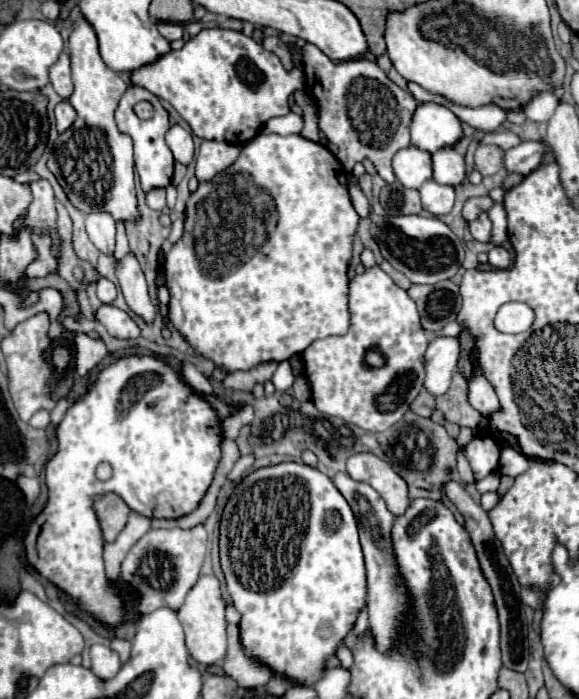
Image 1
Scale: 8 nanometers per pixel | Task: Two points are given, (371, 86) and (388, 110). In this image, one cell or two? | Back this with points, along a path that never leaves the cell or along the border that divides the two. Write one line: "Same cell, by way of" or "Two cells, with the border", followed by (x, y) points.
Same cell, by way of (375, 99)

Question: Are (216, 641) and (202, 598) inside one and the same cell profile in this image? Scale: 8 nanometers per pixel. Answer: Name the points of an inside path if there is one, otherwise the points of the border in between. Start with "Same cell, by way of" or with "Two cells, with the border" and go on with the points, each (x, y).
Same cell, by way of (201, 620)

